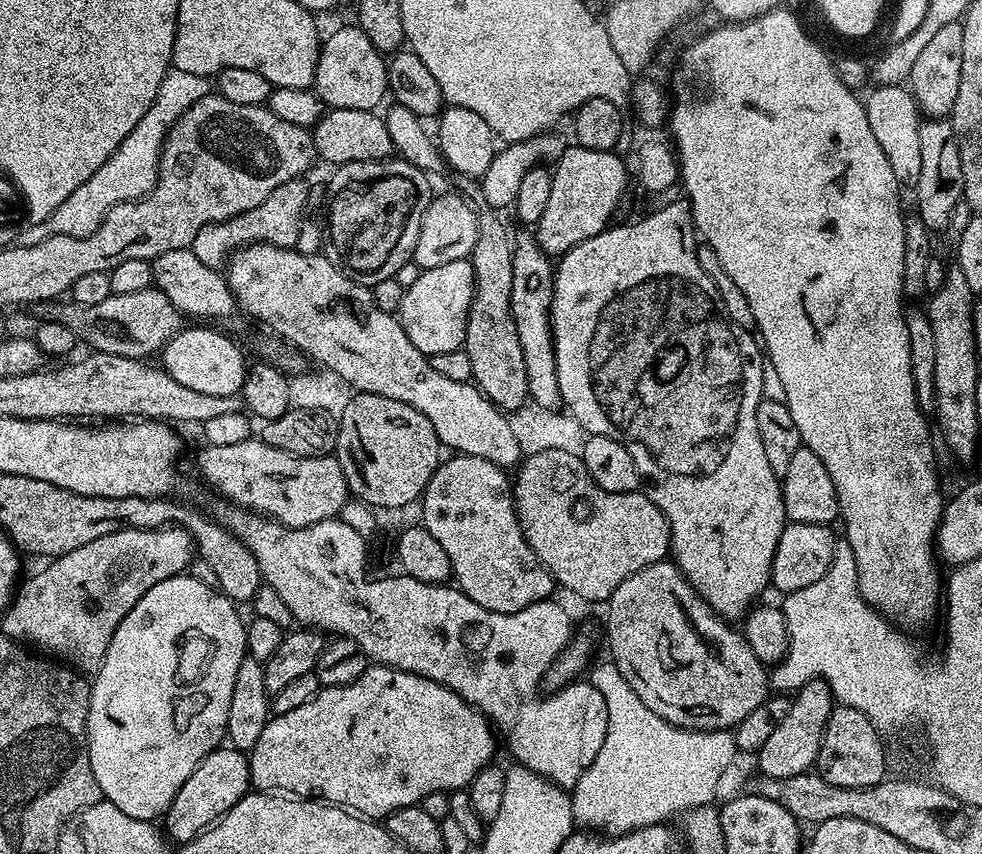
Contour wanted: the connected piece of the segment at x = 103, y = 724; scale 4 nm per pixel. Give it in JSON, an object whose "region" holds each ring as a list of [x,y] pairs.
{"region":[[[181,574],[174,578],[166,578],[166,582],[158,582],[158,586],[146,590],[142,598],[122,618],[118,630],[114,630],[114,638],[110,638],[110,650],[106,650],[106,658],[102,666],[94,674],[91,681],[92,697],[90,698],[90,710],[88,711],[88,753],[90,754],[90,770],[94,770],[94,778],[98,778],[100,795],[107,803],[118,806],[122,814],[130,814],[135,820],[156,822],[168,811],[170,802],[174,802],[174,794],[182,790],[186,778],[198,770],[202,758],[210,754],[215,748],[225,743],[228,731],[228,715],[230,714],[230,698],[234,695],[234,677],[238,675],[238,666],[248,656],[248,633],[245,621],[240,621],[240,612],[235,603],[229,600],[223,592],[216,588],[206,586],[198,578],[191,574]]]}

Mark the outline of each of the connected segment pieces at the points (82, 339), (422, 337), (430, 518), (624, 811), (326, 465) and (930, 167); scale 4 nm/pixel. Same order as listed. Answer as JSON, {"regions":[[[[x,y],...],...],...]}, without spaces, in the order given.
{"regions":[[[[153,286],[146,290],[138,290],[135,294],[118,294],[113,292],[110,296],[97,302],[94,305],[80,305],[73,302],[60,304],[64,302],[43,302],[35,305],[34,312],[40,315],[40,318],[49,320],[57,320],[66,326],[70,326],[70,330],[76,336],[77,341],[81,345],[89,344],[92,352],[105,352],[106,354],[114,354],[122,358],[134,358],[135,360],[144,360],[152,358],[152,355],[159,353],[167,344],[170,338],[174,338],[180,333],[181,328],[185,327],[186,320],[182,313],[174,306],[174,302],[170,302],[170,298],[166,298],[166,294],[162,294],[159,288]]],[[[470,259],[446,262],[446,266],[425,268],[420,277],[404,289],[398,319],[406,330],[406,338],[418,346],[425,356],[446,354],[461,347],[467,330],[468,311],[475,290],[474,270]]],[[[449,457],[434,470],[424,491],[422,526],[446,550],[460,591],[498,614],[514,614],[549,599],[554,581],[522,534],[509,473],[486,458]]],[[[610,662],[600,664],[596,669],[593,667],[591,687],[597,688],[602,694],[602,698],[606,698],[606,710],[608,711],[608,729],[606,730],[606,742],[602,742],[602,750],[598,750],[598,758],[594,758],[594,762],[588,764],[588,768],[578,778],[576,787],[571,789],[572,798],[572,818],[573,821],[581,829],[591,830],[596,834],[607,834],[609,836],[621,836],[627,832],[637,832],[639,828],[645,828],[651,824],[664,824],[667,816],[671,812],[683,814],[692,811],[692,809],[702,806],[703,804],[712,804],[715,801],[716,787],[720,784],[720,779],[728,772],[728,767],[732,764],[732,759],[738,756],[736,747],[736,737],[731,731],[723,732],[694,732],[690,728],[675,728],[670,722],[666,722],[662,718],[658,718],[658,714],[654,714],[654,710],[650,710],[646,706],[646,702],[642,702],[642,698],[638,698],[638,694],[634,694],[634,690],[630,690],[630,686],[626,686],[626,678],[622,678],[622,674],[618,674],[618,666],[614,666]]],[[[259,438],[238,442],[234,446],[208,444],[197,454],[196,468],[200,471],[201,478],[220,495],[220,498],[250,512],[258,512],[270,520],[276,520],[287,528],[305,528],[323,520],[339,517],[350,499],[346,474],[342,474],[342,466],[336,461],[335,455],[286,454],[286,450],[278,450]]],[[[921,119],[918,139],[920,152],[922,153],[922,174],[918,174],[914,185],[917,208],[915,208],[915,211],[929,232],[939,234],[951,222],[956,207],[961,207],[964,199],[962,158],[958,155],[956,135],[947,119]]]]}

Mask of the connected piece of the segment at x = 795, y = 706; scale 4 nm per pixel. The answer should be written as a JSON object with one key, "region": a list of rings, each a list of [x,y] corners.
{"region":[[[811,680],[806,682],[806,686],[796,689],[786,710],[786,718],[782,718],[778,726],[774,726],[770,738],[766,738],[759,752],[755,753],[754,760],[760,767],[757,768],[759,775],[770,778],[794,778],[794,774],[809,771],[818,758],[826,722],[833,707],[832,692],[825,680]]]}

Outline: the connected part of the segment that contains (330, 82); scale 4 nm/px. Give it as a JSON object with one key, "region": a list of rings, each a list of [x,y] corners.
{"region":[[[349,22],[345,28],[323,37],[320,46],[320,57],[316,67],[314,85],[316,97],[329,109],[366,110],[379,109],[384,96],[389,95],[388,66],[385,53],[379,52],[366,38],[366,34],[355,23]]]}

